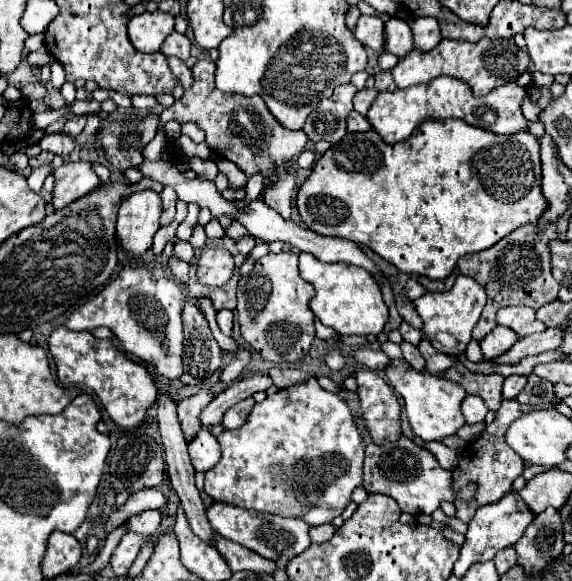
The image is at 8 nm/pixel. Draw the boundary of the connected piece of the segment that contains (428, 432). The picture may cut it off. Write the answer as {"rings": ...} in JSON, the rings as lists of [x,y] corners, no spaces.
{"rings":[[[395,359],[385,375],[393,389],[401,393],[411,429],[423,441],[443,441],[445,437],[455,435],[465,425],[465,417],[461,413],[461,401],[465,399],[465,391],[461,385],[453,381],[443,381],[427,371],[415,371],[405,359]]]}

